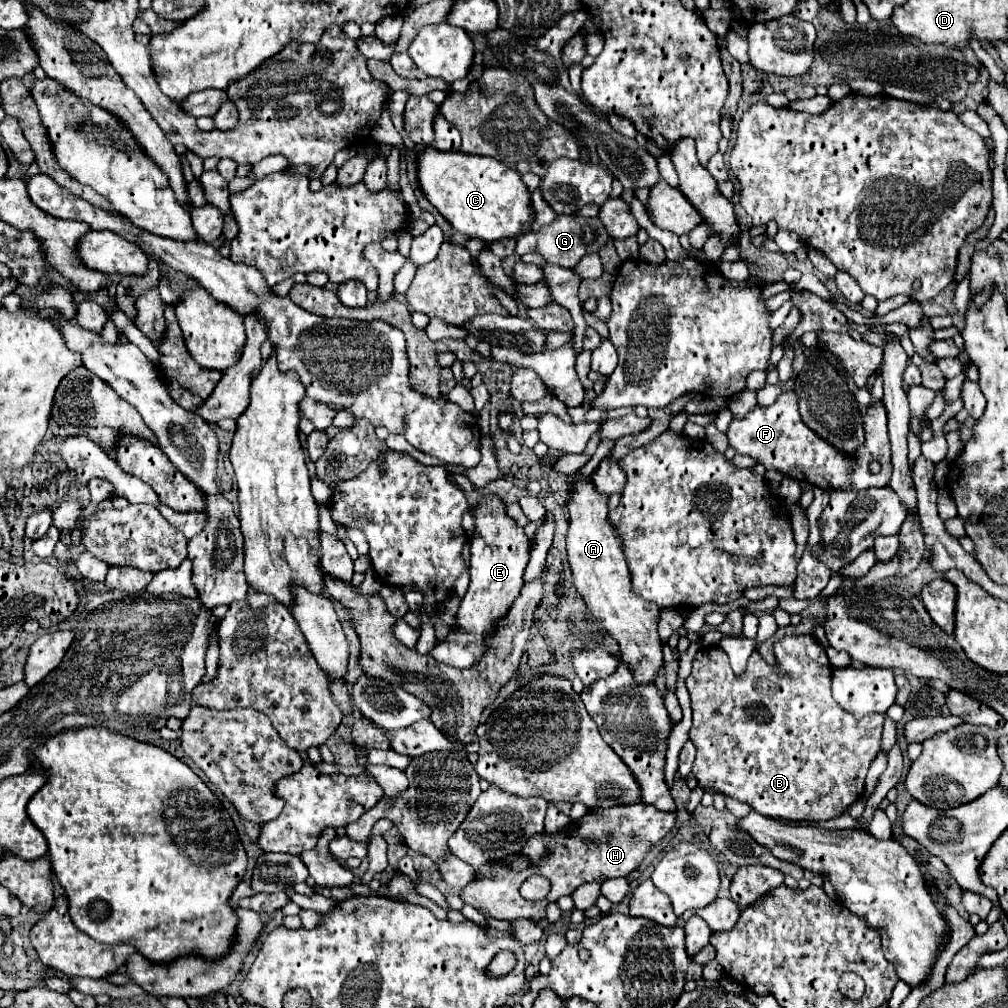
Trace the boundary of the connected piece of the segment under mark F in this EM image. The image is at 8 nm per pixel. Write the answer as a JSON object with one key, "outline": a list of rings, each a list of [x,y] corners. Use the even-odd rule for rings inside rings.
{"outline":[[[785,392],[771,406],[757,406],[745,418],[735,418],[729,424],[727,438],[729,446],[735,448],[737,454],[751,456],[755,462],[763,464],[767,470],[777,470],[785,476],[791,476],[799,482],[807,482],[811,486],[823,490],[867,490],[873,486],[887,486],[891,478],[891,450],[887,436],[887,410],[883,404],[861,406],[861,422],[865,430],[865,442],[851,454],[843,450],[835,450],[833,444],[819,438],[799,414],[797,394]],[[879,462],[881,472],[871,474],[869,464]]]}

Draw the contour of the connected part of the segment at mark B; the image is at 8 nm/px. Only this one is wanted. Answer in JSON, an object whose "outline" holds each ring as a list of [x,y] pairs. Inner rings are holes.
{"outline":[[[813,636],[781,638],[781,640],[775,642],[773,652],[775,652],[775,664],[767,664],[765,658],[757,650],[753,650],[753,654],[747,660],[745,672],[741,676],[737,676],[731,670],[729,658],[727,658],[723,648],[701,646],[697,650],[697,654],[693,658],[693,670],[691,670],[689,678],[685,680],[689,696],[691,696],[691,708],[693,708],[693,726],[689,730],[689,738],[693,740],[693,744],[697,748],[697,756],[695,756],[695,762],[693,762],[693,774],[699,780],[701,788],[715,788],[717,792],[725,792],[727,796],[749,804],[753,810],[757,810],[759,814],[765,814],[765,816],[785,818],[785,820],[809,820],[809,822],[837,818],[845,812],[847,806],[857,802],[865,792],[865,776],[867,776],[869,764],[873,762],[873,758],[877,756],[877,752],[881,748],[883,716],[881,714],[867,714],[865,718],[857,720],[857,718],[853,718],[853,714],[849,714],[847,710],[841,710],[841,706],[837,706],[837,702],[833,702],[833,696],[831,696],[831,664],[827,660],[825,650],[821,648],[821,644]]]}

